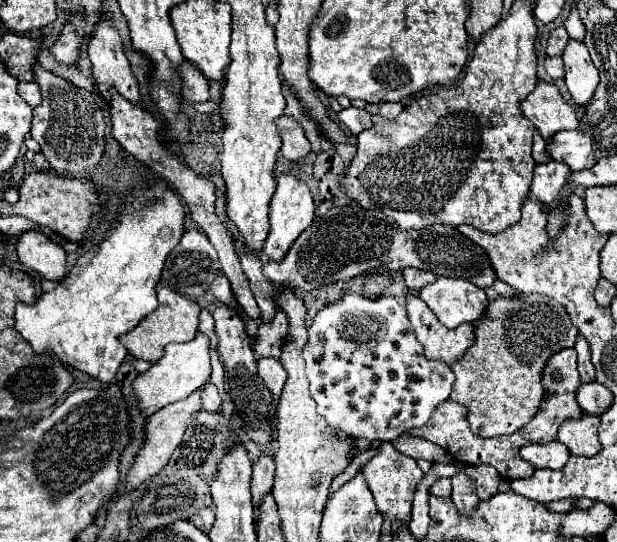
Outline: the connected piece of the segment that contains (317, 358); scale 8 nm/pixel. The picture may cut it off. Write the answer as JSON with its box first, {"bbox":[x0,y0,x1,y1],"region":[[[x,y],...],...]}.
{"bbox":[304,294,454,442],"region":[[[346,294],[338,302],[318,310],[312,326],[308,328],[304,362],[310,394],[318,404],[320,416],[348,436],[364,438],[368,442],[394,440],[412,428],[420,428],[428,422],[436,406],[448,400],[454,386],[454,374],[448,364],[424,358],[422,344],[412,332],[406,308],[396,298],[366,298],[360,294]]]}

